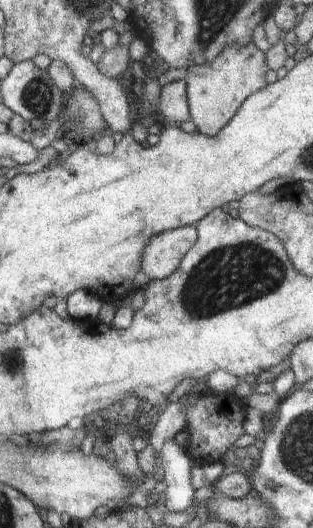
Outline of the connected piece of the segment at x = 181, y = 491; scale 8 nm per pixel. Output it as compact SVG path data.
M165 440L160 456L162 480L166 482L166 490L160 497L159 503L167 512L184 512L193 504L191 482L191 460L186 456L176 440Z

